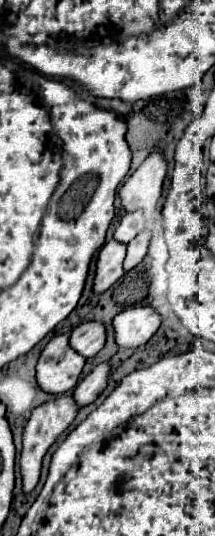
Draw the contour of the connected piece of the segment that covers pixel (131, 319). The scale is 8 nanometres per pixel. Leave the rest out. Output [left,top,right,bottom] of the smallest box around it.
[113,306,161,348]

